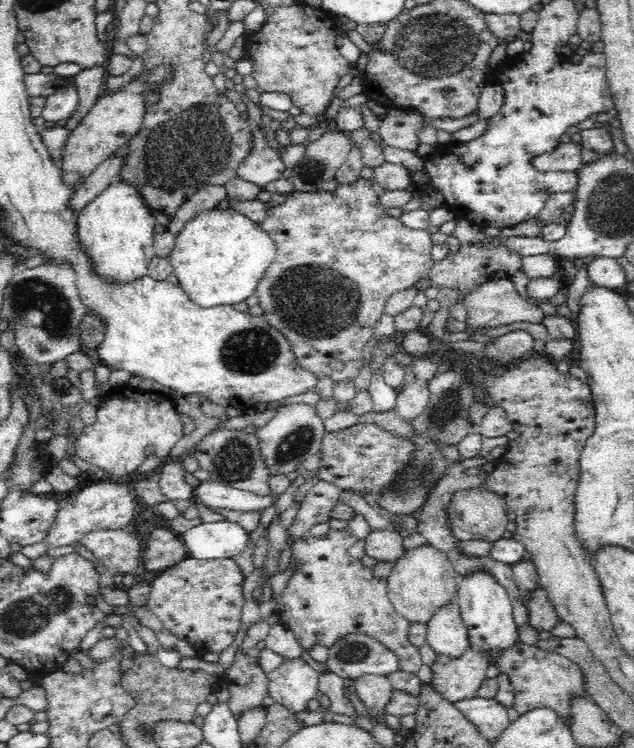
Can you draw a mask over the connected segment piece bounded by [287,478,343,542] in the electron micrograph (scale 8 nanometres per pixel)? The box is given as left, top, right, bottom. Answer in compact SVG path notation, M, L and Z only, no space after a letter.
M320 478L308 491L295 519L287 528L287 536L292 542L302 539L312 526L327 522L331 517L330 512L341 504L342 493L338 486Z

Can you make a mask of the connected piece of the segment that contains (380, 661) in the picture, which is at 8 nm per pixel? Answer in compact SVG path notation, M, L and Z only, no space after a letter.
M355 633L328 648L326 662L330 671L349 682L367 674L388 676L399 669L396 653L370 636Z

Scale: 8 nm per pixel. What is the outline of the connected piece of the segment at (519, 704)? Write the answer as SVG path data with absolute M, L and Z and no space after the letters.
M519 642L512 648L503 651L496 665L511 682L514 691L513 710L518 713L518 716L526 714L526 711L534 710L535 707L550 707L557 711L569 726L568 711L571 707L571 697L568 695L573 692L573 694L589 698L580 667L561 654L544 651L538 646Z

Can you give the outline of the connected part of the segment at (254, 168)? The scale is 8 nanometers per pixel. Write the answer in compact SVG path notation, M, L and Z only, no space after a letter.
M256 125L256 128L251 130L250 154L243 159L237 170L238 177L263 188L268 182L278 180L288 173L288 169L281 160L281 154L279 152L260 154L260 152L264 152L264 148L268 148L266 134Z

